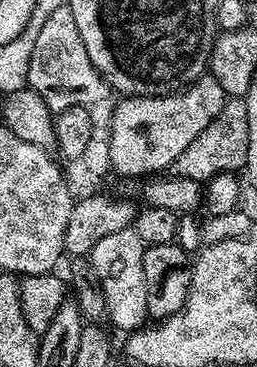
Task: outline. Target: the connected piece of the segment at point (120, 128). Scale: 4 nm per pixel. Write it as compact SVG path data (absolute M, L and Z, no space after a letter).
M204 75L177 93L165 93L161 97L123 97L120 102L112 111L109 124L111 168L123 177L147 179L170 170L181 151L185 151L209 123L219 118L225 94L217 79Z

